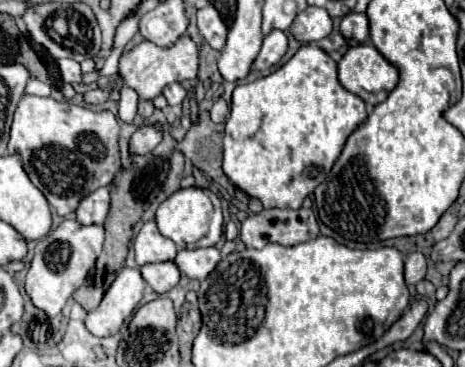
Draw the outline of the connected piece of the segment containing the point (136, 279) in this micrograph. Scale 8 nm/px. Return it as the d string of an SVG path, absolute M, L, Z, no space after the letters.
M123 267L115 281L111 283L111 287L107 289L103 301L99 303L99 307L91 313L87 313L85 317L85 327L91 331L91 334L99 338L107 338L109 336L115 336L117 333L123 335L123 326L125 319L133 315L133 311L141 306L141 299L143 299L143 291L145 291L145 279L141 277L139 269L129 269L129 267Z

